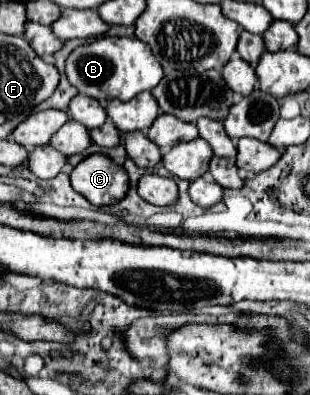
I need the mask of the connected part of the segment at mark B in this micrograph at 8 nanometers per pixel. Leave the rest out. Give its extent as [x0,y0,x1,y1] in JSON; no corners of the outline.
[65,36,163,104]

